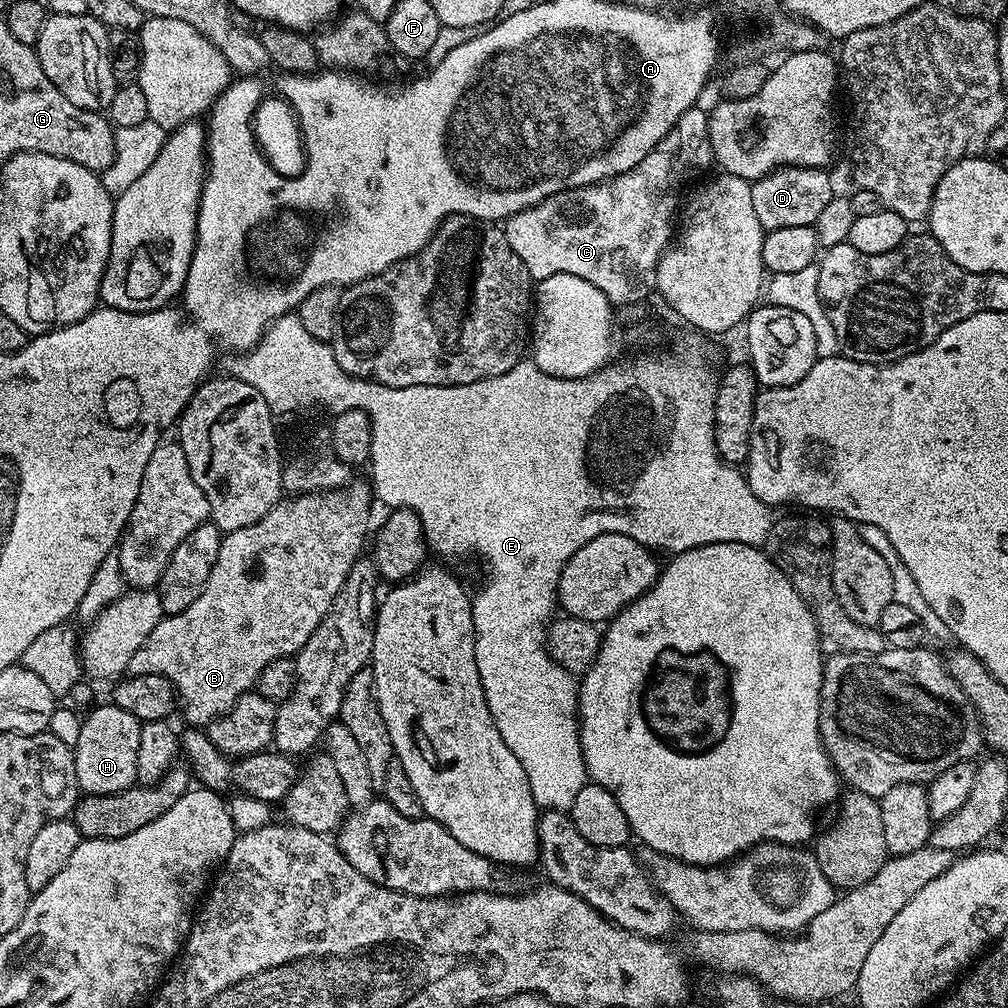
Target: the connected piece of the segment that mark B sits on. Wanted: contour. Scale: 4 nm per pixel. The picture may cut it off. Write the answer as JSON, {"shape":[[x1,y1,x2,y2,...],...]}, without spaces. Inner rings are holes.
{"shape":[[353,479,342,488,335,490,313,490,301,492,291,498,281,499,279,504,275,504,266,514,266,518,258,518,254,526,242,526,242,530,234,530,224,536,222,546,218,550,218,559,214,561,214,570,210,570,210,578,206,578,206,586,202,586,202,594,182,610,182,614,165,616,150,630,150,638,142,646,138,646,138,651,134,653,134,658,130,658,127,675,137,676,138,674,158,674,162,678,169,680,176,687,179,707,184,708,184,716,192,726,207,726,212,721,218,719,222,714,226,714,234,706,234,702,244,693,253,691,256,686,256,679,274,662,283,656,292,658,299,652,302,646,318,630,322,618,330,610,338,590,342,590,342,582,346,582,346,574,354,567,357,560,361,559,364,548,364,539,368,536,368,519,372,516,372,504,374,505,374,493,371,483]]}

